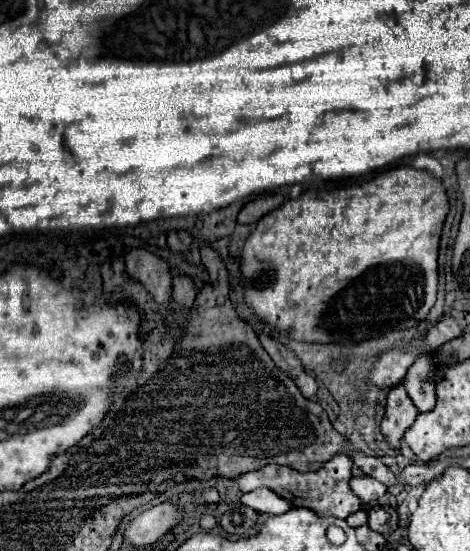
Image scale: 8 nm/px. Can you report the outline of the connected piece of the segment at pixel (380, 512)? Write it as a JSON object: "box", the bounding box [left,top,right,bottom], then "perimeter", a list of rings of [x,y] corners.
{"box":[368,505,398,535],"perimeter":[[[378,505],[368,511],[368,527],[376,533],[390,535],[398,527],[398,513],[390,505]]]}

